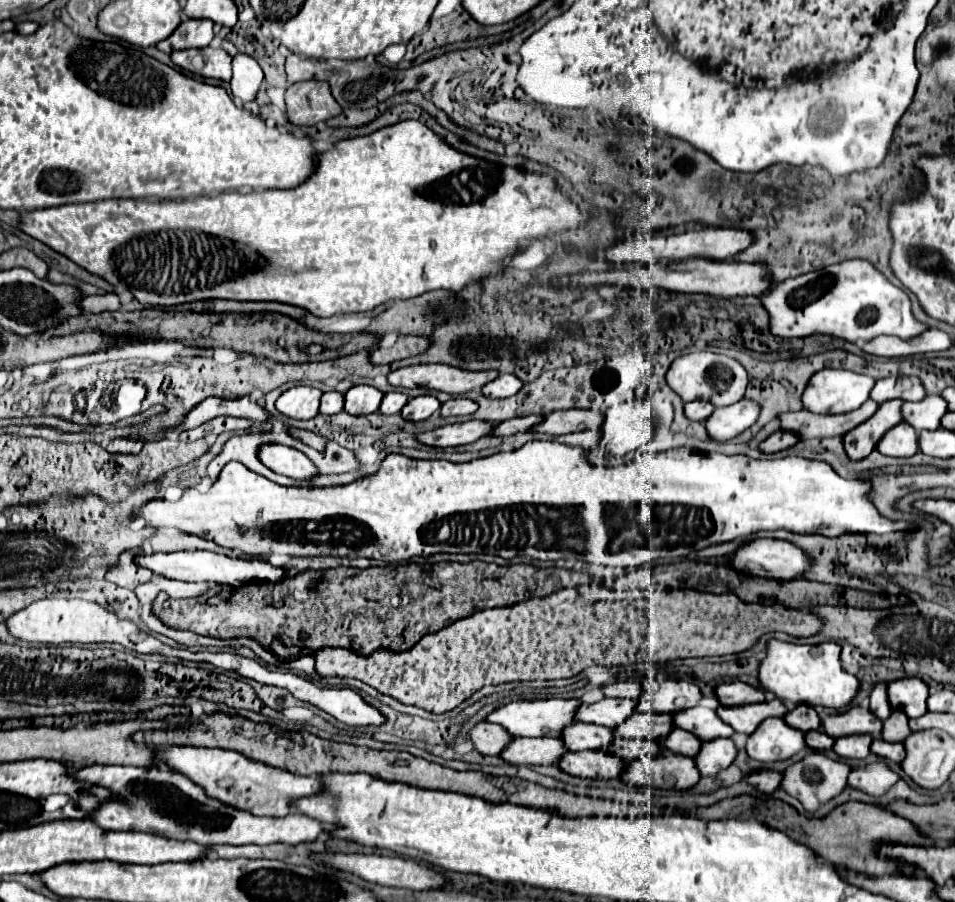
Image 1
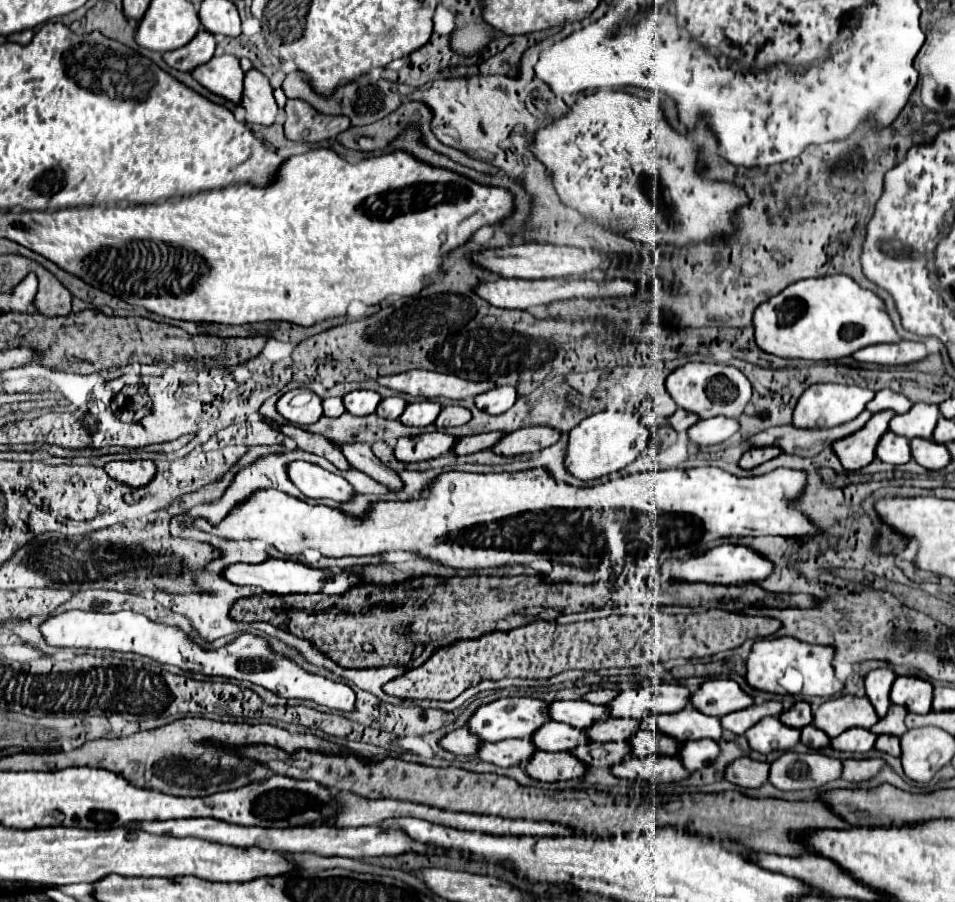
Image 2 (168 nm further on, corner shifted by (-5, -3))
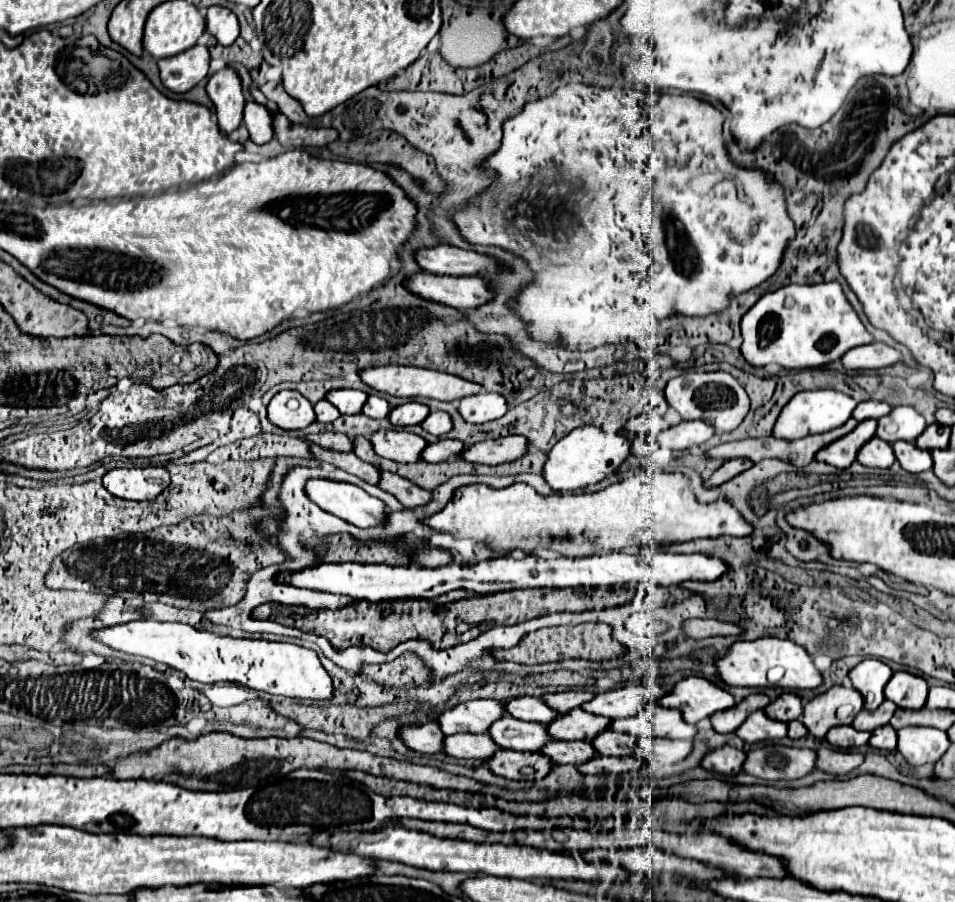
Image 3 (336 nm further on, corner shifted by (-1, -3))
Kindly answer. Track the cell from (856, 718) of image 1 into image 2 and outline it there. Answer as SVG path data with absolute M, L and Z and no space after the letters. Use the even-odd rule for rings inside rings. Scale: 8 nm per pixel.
M842 695L838 699L830 699L822 703L814 713L812 725L822 729L832 739L850 727L868 729L876 721L878 721L878 715L866 697Z

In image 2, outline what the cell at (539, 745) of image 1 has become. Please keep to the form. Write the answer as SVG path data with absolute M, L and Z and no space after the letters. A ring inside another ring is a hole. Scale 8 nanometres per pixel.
M504 739L496 743L482 741L478 747L478 755L486 763L494 763L498 767L512 767L522 765L524 759L528 759L536 747L528 739Z

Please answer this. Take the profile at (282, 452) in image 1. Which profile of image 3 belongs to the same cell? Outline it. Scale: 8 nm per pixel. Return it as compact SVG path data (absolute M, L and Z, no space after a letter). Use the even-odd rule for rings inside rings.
M308 479L304 489L308 499L314 501L318 507L356 527L378 525L386 515L386 505L380 499L368 495L364 489L352 483Z

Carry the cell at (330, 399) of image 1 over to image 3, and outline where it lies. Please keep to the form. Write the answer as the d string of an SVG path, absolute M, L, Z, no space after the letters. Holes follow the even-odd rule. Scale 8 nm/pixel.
M328 399L318 401L314 405L314 411L316 411L316 421L320 421L320 423L332 423L334 419L340 417L340 411Z

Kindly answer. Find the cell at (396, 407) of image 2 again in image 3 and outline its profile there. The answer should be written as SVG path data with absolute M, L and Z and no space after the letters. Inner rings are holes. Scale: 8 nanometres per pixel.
M370 395L368 401L366 401L366 405L364 405L364 409L362 409L362 413L368 415L368 417L372 417L372 419L384 419L384 417L390 415L390 409L392 407L390 407L390 403L384 397Z

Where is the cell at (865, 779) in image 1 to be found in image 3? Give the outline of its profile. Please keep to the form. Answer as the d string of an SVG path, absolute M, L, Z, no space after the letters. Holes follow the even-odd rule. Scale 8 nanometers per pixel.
M818 749L816 753L818 753L818 769L832 775L848 775L864 761L862 753L834 751L834 749Z

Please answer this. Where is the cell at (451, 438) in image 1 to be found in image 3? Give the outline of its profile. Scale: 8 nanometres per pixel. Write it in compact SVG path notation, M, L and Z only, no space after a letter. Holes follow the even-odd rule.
M392 429L370 435L370 441L380 457L396 463L416 463L428 445L420 435Z

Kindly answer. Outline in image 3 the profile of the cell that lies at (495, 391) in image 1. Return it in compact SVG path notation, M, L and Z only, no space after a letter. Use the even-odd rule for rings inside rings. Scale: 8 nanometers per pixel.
M482 391L474 397L464 397L458 405L464 421L468 423L486 423L502 417L506 413L506 399L498 393Z

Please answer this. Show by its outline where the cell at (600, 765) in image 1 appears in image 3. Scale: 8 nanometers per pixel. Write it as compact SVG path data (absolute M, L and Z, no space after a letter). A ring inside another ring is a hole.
M500 749L492 759L488 759L488 765L492 773L520 781L540 781L554 767L550 757L542 753L518 753L506 749Z

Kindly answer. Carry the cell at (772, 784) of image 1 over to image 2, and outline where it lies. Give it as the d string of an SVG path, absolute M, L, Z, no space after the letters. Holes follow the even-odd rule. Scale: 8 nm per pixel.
M750 757L734 759L724 771L724 779L740 787L760 787L766 781L766 775L768 763L754 761Z

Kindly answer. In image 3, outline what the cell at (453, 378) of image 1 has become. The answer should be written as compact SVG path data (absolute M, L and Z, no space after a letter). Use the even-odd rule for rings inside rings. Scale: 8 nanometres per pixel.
M386 365L386 367L370 367L360 371L360 377L366 385L370 385L376 391L384 391L394 397L430 397L438 401L460 401L468 395L480 393L484 387L478 383L470 383L462 377L454 377L450 373L440 373L432 369L420 369L420 367L404 367L404 365Z

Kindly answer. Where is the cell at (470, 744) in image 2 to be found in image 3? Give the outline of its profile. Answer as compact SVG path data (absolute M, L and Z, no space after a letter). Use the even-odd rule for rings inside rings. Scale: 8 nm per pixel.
M436 723L408 725L400 729L402 741L418 753L442 753L442 729Z

